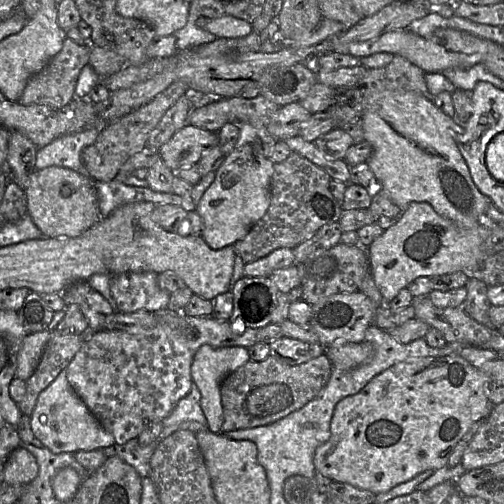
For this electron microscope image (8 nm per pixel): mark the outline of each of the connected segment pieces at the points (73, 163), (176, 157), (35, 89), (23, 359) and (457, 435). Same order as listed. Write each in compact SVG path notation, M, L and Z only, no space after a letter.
M101 126L90 127L56 138L50 144L37 150L35 170L57 166L89 176L82 162L81 153L84 148L95 143L100 132Z
M187 123L158 149L158 153L166 166L177 172L197 164L202 154L217 144L217 133Z
M65 37L61 51L40 72L29 79L17 102L24 106L39 105L50 109L67 106L75 97L75 87L82 68L88 65L90 46L90 43L76 44Z
M44 330L25 336L17 354L15 377L24 381L30 378L40 362L50 335L49 330Z
M458 353L442 357L410 357L401 361L380 374L373 377L358 393L341 399L335 406L330 422L330 438L314 452L313 463L317 472L329 477L332 481L351 484L374 494L389 491L403 482L409 481L426 470L437 470L447 466L447 462L457 443L470 430L472 425L484 421L491 413L494 405L490 401L490 379L482 371L475 368L470 362Z

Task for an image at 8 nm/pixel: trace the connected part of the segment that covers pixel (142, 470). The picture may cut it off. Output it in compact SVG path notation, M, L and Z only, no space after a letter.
M133 438L124 444L114 443L101 450L107 457L119 455L143 478L150 476L150 460L159 443L156 438L148 445L140 445L138 440Z

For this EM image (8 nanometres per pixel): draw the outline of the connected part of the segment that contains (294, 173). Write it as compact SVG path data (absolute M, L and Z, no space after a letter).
M295 152L286 160L275 163L270 185L270 206L247 235L235 243L236 254L247 264L279 248L294 249L324 225L339 221L343 209L329 190L331 179L325 170Z

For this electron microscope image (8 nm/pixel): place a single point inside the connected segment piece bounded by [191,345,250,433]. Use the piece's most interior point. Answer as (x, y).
(210, 365)

